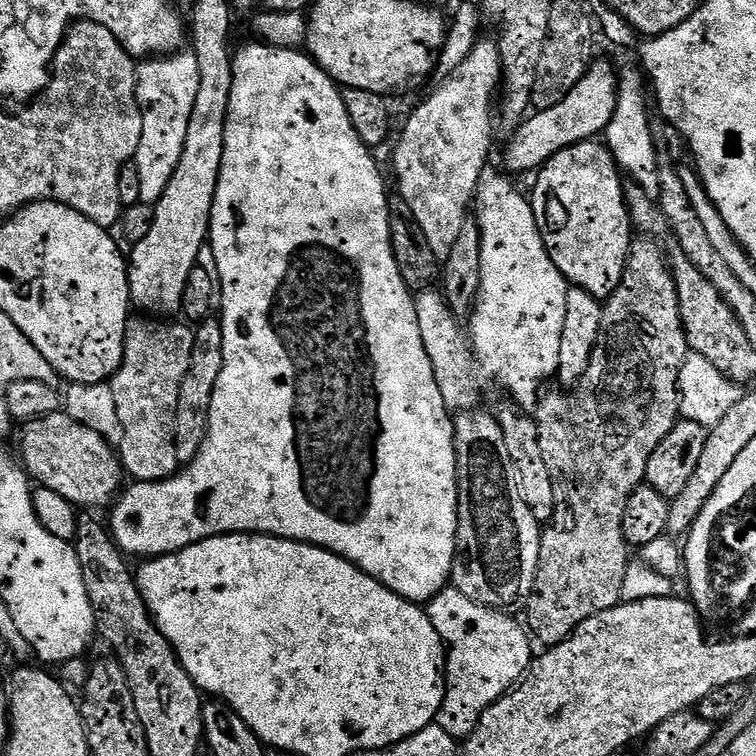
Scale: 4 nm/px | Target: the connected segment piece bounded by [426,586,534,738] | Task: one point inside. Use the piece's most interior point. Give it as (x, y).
(489, 653)

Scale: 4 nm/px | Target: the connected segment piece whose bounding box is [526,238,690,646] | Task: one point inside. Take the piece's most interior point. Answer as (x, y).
(596, 439)

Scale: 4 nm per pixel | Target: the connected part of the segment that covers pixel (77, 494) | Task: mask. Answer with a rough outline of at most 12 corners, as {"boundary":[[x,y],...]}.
{"boundary":[[61,410],[29,420],[18,456],[39,487],[107,509],[117,449]]}

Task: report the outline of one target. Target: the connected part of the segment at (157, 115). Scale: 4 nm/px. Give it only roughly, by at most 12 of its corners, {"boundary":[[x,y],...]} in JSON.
{"boundary":[[192,50],[136,69],[139,203],[156,205],[198,95]]}

